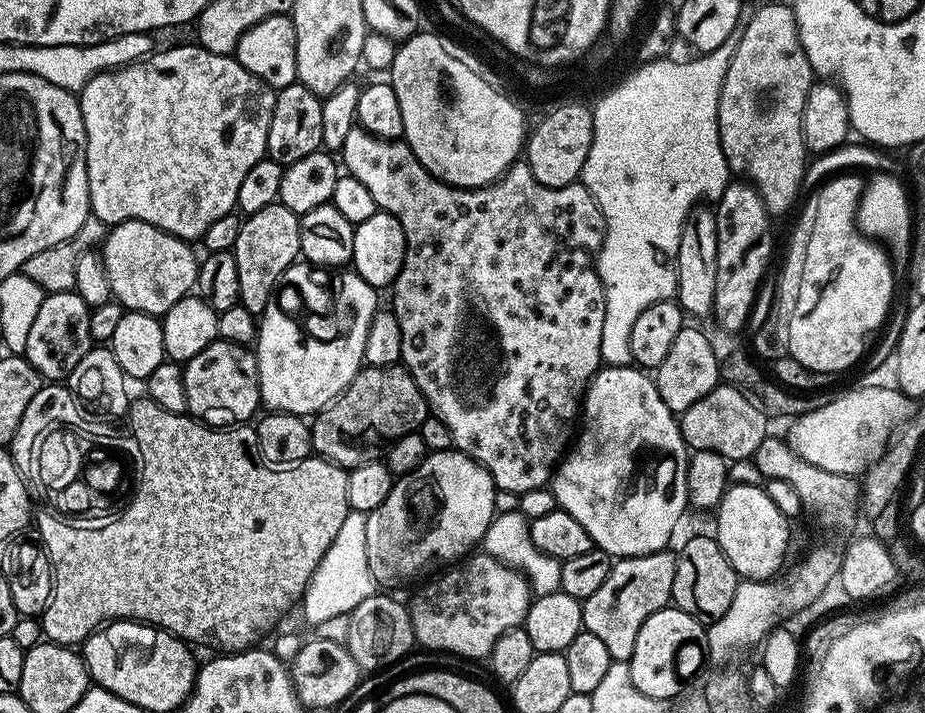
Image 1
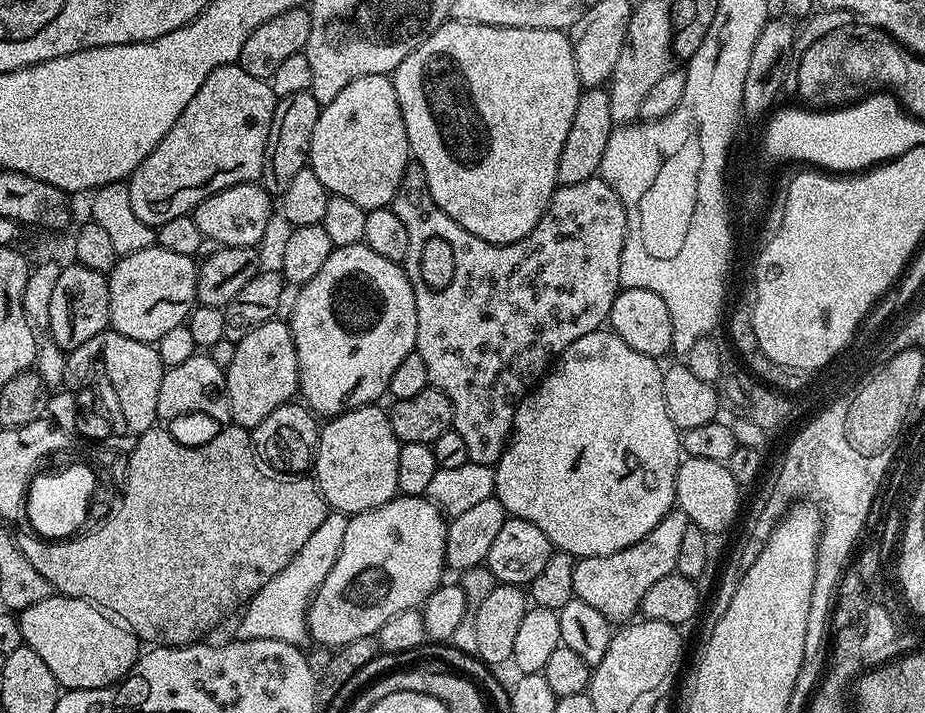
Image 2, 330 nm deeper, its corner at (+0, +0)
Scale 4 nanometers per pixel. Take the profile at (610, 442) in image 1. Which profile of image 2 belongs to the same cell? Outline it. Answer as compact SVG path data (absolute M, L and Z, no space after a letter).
M601 330L582 334L578 342L570 342L562 355L557 356L550 371L529 391L528 395L516 405L516 417L512 423L512 435L505 443L504 453L500 461L494 465L496 474L496 499L502 502L505 513L509 517L526 522L534 522L542 534L552 543L553 549L568 552L574 557L601 556L614 554L618 550L626 550L626 546L634 546L662 518L666 513L673 511L676 502L676 475L680 469L682 459L682 436L670 422L670 414L666 410L666 394L662 394L662 378L664 368L659 364L657 357L638 354L622 338L618 338L611 330Z

